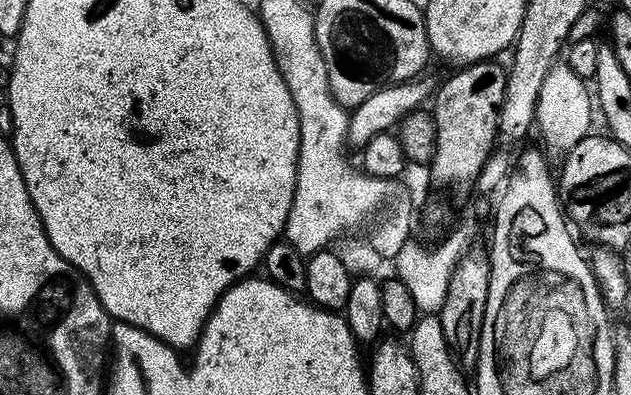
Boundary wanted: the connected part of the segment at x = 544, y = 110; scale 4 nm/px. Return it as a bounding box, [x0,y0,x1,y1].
[535,62,594,159]

